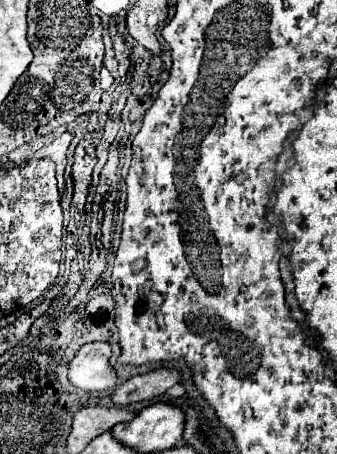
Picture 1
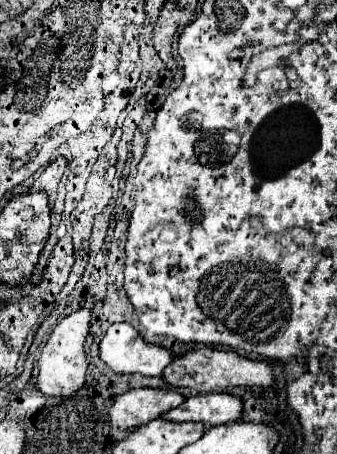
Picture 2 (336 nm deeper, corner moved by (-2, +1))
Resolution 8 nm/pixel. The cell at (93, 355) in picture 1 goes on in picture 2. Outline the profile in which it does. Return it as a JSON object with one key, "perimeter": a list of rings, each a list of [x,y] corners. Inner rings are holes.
{"perimeter":[[[113,324],[99,342],[99,358],[115,374],[161,376],[163,368],[173,360],[165,348],[143,342],[131,324]]]}

